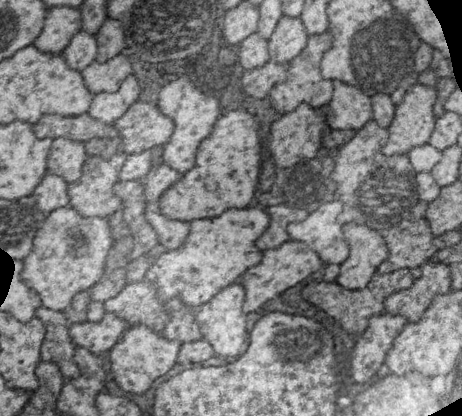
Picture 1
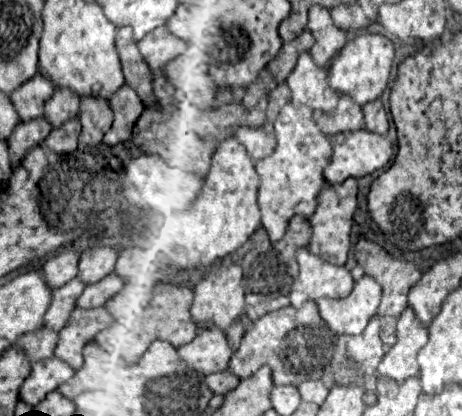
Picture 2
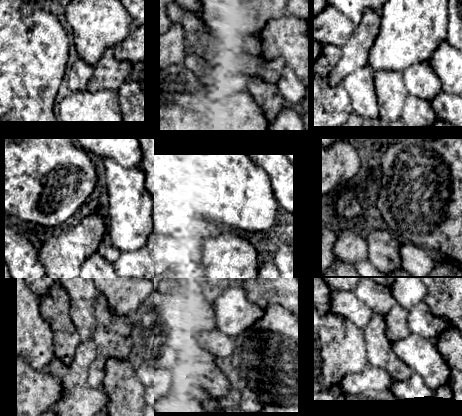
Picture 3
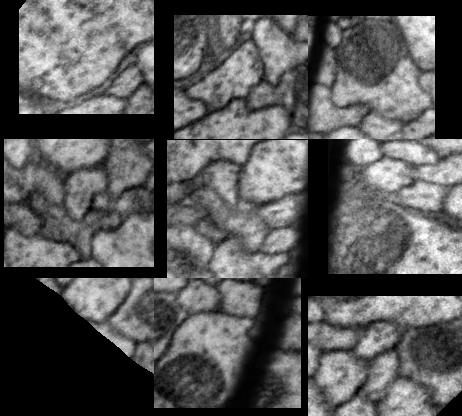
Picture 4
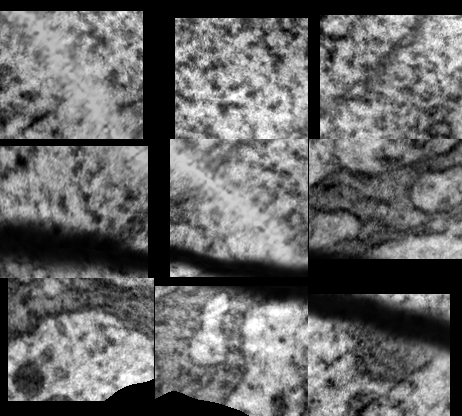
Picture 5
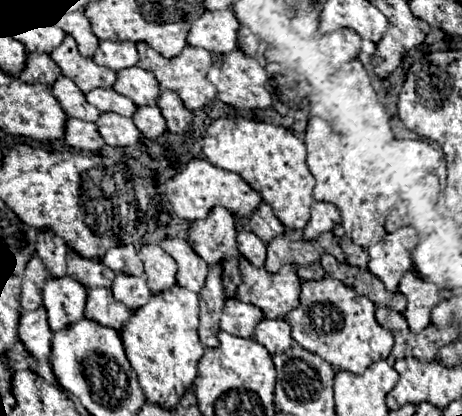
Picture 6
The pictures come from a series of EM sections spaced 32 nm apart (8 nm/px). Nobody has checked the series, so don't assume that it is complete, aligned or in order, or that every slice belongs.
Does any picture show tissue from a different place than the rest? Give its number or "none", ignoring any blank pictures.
5

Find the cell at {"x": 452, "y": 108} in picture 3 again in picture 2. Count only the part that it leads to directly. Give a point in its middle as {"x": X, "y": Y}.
{"x": 28, "y": 137}

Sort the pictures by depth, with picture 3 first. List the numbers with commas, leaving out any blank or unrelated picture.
3, 1, 4, 6, 2

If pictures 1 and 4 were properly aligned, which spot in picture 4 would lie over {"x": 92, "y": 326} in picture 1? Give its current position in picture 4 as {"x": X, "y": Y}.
{"x": 87, "y": 201}

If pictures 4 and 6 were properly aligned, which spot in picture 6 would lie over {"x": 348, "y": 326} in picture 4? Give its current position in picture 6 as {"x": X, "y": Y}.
{"x": 82, "y": 258}

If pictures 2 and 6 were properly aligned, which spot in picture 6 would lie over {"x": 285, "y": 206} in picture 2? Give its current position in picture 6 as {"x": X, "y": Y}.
{"x": 332, "y": 146}

